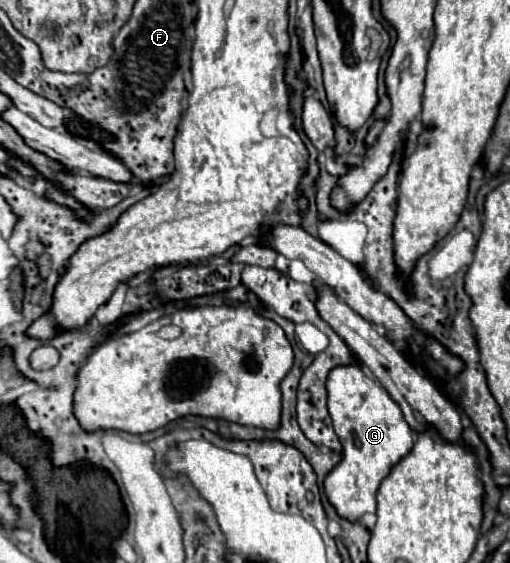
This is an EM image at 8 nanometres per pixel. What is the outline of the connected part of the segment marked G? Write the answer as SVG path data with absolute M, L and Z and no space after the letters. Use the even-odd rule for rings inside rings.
M335 366L327 378L327 394L333 428L343 444L343 460L325 478L325 492L339 516L361 520L365 512L375 512L375 494L391 466L411 450L413 432L399 404L363 366Z

